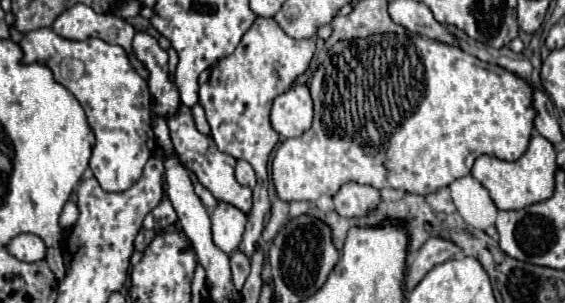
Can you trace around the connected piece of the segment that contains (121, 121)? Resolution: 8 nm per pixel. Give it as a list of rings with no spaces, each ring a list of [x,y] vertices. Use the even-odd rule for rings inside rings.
[[[44,27],[30,31],[22,37],[20,47],[24,51],[24,63],[48,65],[60,85],[64,85],[82,105],[86,117],[94,129],[96,145],[90,157],[90,169],[104,191],[126,191],[142,175],[146,161],[156,149],[156,137],[150,133],[152,95],[148,83],[134,71],[126,51],[120,45],[110,45],[98,37],[86,41],[70,41],[58,37],[52,29]],[[66,57],[80,59],[84,63],[84,75],[78,81],[64,79],[60,75],[60,61]],[[152,137],[152,145],[148,145]]]

